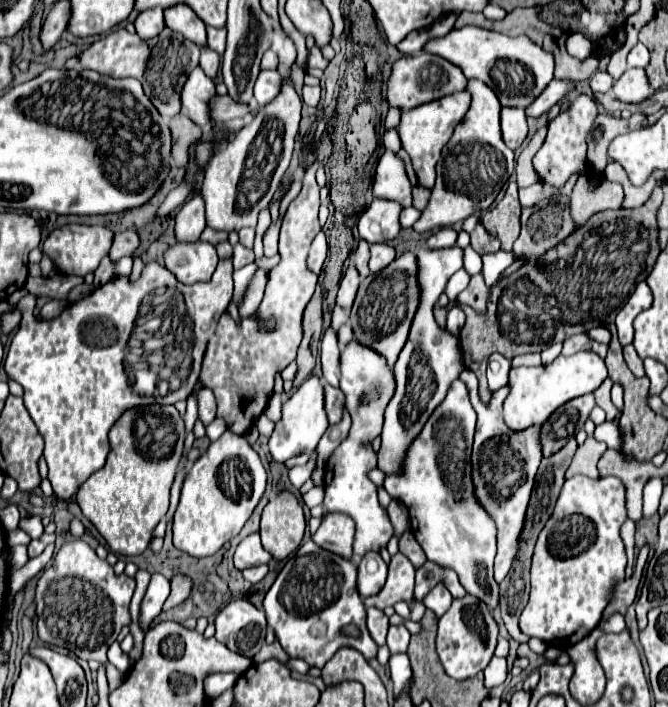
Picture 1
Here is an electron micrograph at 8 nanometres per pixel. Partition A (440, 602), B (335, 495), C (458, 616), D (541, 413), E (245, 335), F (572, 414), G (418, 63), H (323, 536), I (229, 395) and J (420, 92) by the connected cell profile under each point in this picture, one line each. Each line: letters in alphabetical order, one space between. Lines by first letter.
A
B
C
D
E I
F
G J
H

